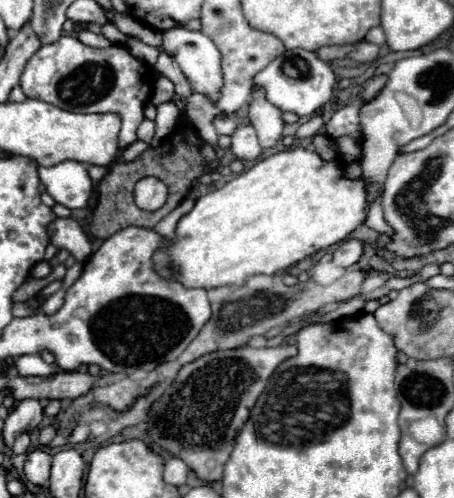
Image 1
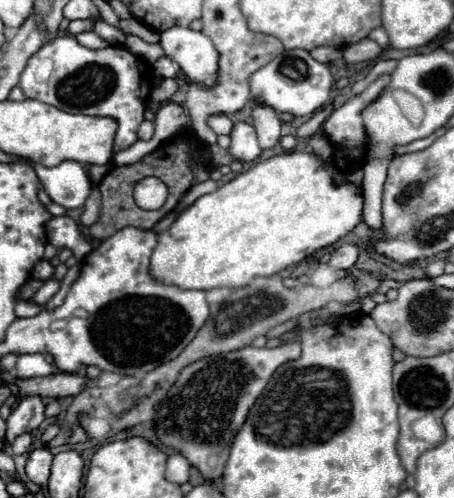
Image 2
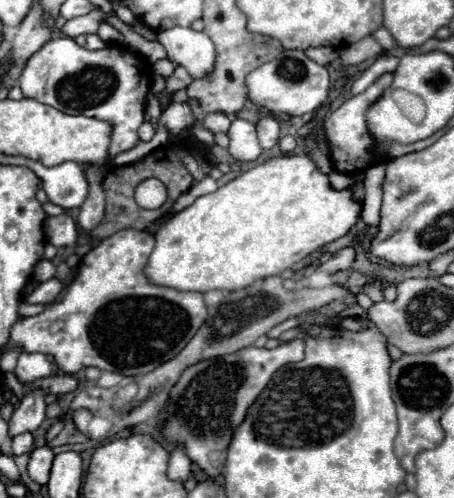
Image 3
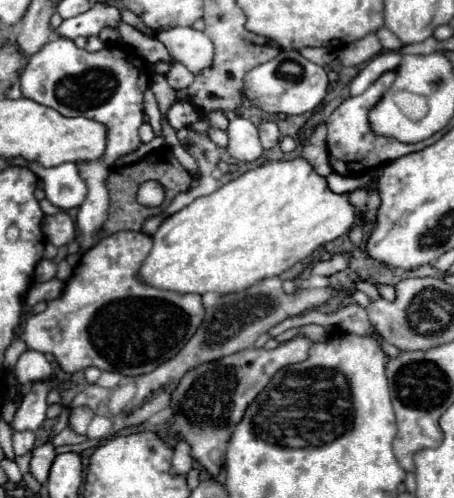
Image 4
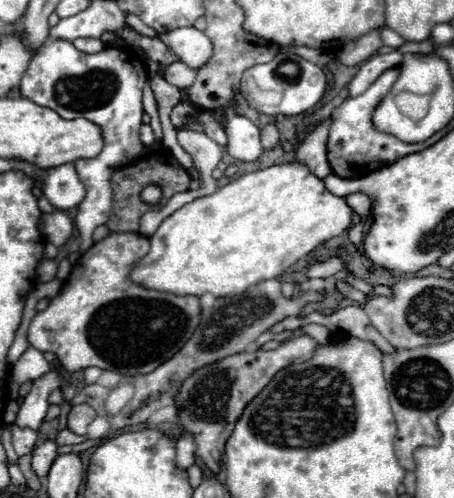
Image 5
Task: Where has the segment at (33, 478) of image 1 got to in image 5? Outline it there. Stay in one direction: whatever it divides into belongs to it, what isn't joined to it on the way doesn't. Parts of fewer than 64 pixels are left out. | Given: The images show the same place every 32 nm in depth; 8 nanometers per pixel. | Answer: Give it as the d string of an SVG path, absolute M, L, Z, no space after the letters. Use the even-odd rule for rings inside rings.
M46 440L46 442L42 442L40 446L34 448L34 452L32 452L32 468L38 474L38 478L42 478L42 480L46 478L50 466L52 466L56 454L58 454L56 450L58 450L58 444L54 440Z

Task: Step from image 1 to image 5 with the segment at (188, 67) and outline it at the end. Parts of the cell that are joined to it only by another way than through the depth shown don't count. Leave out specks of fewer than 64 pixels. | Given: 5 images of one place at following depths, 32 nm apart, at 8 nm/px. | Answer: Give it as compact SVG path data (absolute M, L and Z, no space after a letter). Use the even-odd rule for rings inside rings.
M176 28L162 34L160 40L190 68L202 68L208 62L208 56L212 56L212 42L196 28Z

